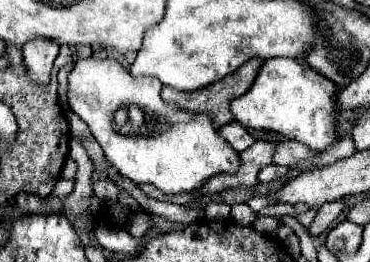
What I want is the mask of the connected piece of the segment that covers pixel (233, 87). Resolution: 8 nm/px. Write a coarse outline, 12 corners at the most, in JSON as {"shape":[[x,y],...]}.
{"shape":[[262,58],[196,92],[164,86],[162,98],[206,112],[220,128],[234,120],[230,102],[254,84]]}

